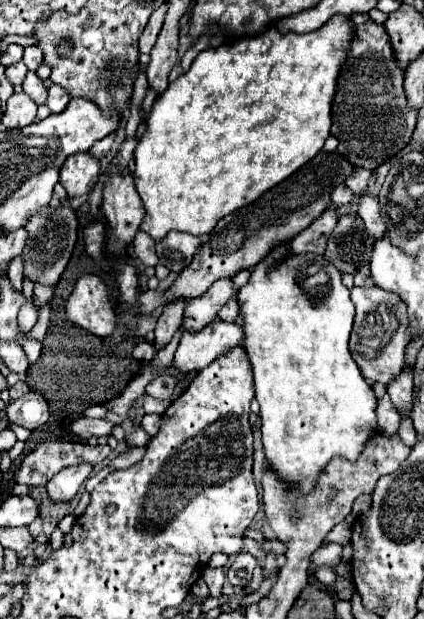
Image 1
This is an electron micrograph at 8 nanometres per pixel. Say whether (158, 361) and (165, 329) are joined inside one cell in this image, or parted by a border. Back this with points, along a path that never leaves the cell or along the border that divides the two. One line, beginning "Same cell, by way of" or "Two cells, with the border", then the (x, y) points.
Two cells, with the border (159, 350), (162, 350), (171, 341), (175, 332), (181, 327)

